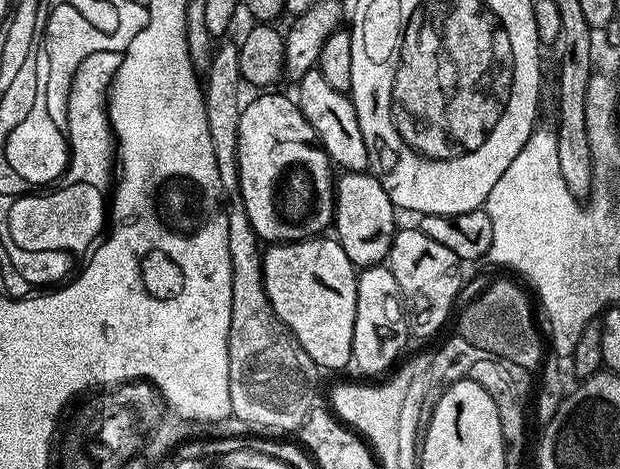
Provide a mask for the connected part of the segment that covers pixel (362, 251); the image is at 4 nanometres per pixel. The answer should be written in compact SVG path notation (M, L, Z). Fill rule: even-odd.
M344 171L339 174L334 185L334 237L353 265L378 265L387 258L392 246L392 237L398 228L396 216L398 210L390 195L386 195L382 183L378 183L378 179L372 176L371 172Z

